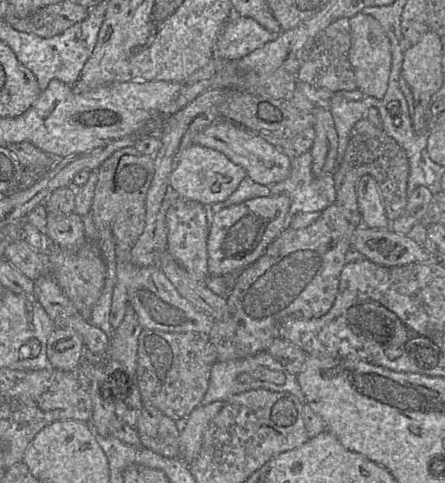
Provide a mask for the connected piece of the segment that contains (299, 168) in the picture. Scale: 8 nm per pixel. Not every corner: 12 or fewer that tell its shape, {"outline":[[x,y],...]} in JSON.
{"outline":[[308,151],[291,160],[284,181],[269,185],[271,195],[292,198],[297,189],[315,178]]}

